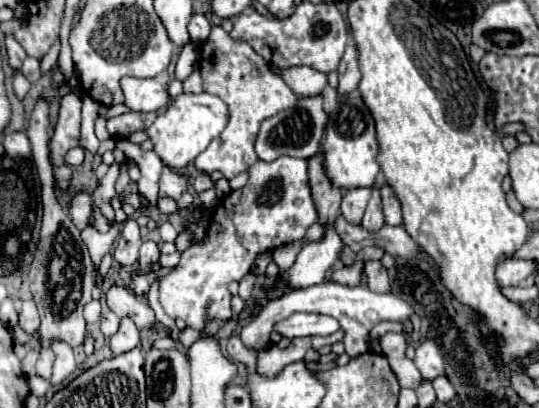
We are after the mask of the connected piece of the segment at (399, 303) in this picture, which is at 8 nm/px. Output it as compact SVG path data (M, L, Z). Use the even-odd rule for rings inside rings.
M324 282L318 286L310 286L306 290L292 290L290 294L278 298L278 300L270 300L264 306L262 314L254 318L254 348L256 350L266 348L270 344L272 324L288 318L294 312L318 312L318 314L330 314L330 316L338 318L340 328L346 332L346 336L344 336L346 354L352 358L352 356L360 356L368 350L366 336L378 322L384 322L384 320L406 322L406 320L410 320L410 316L414 316L414 306L404 302L402 298L398 298L394 294L378 294L366 286L350 288L350 286L342 286L342 284ZM266 310L272 310L272 314L276 312L276 316L266 316Z

